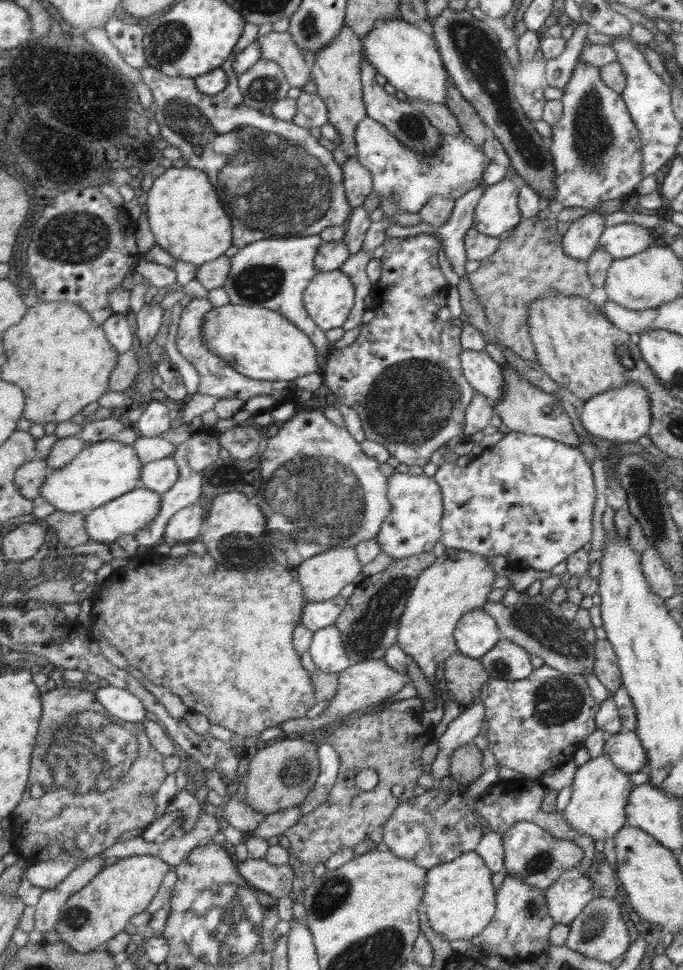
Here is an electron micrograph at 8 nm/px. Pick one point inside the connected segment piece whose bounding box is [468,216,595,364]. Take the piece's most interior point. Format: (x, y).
(531, 263)

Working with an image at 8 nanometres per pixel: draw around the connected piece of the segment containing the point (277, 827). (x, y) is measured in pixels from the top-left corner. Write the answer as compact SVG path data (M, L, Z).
M302 803L278 812L267 814L264 820L258 824L253 831L243 834L243 840L252 836L268 839L271 836L280 836L280 834L284 834L302 818L301 806Z

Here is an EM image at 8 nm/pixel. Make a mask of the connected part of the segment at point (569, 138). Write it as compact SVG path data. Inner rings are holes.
M578 62L573 70L572 76L568 81L568 84L563 88L563 96L561 98L563 104L562 118L551 126L552 129L552 142L550 146L550 153L552 153L552 159L554 159L554 169L556 169L556 198L553 200L555 209L558 208L585 208L592 209L596 207L598 203L602 203L608 200L620 199L624 200L628 197L628 192L632 192L643 180L642 174L642 144L640 134L634 121L631 119L630 113L628 112L626 103L622 98L621 94L614 92L611 88L608 88L600 76L600 67L590 66L585 62Z

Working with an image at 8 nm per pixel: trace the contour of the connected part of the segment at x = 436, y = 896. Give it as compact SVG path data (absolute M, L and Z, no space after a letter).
M475 850L427 869L422 908L434 932L448 941L459 938L470 941L479 935L496 912L496 892L492 887L491 876L491 870Z

